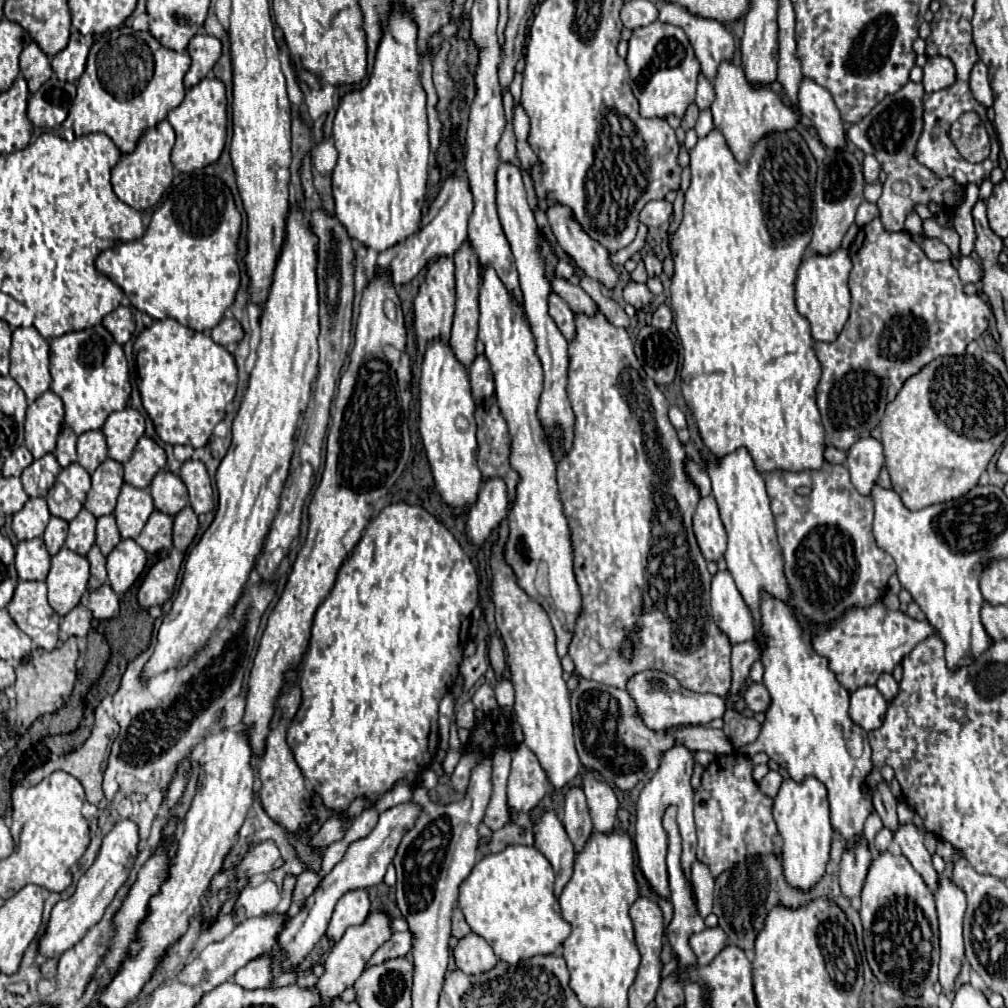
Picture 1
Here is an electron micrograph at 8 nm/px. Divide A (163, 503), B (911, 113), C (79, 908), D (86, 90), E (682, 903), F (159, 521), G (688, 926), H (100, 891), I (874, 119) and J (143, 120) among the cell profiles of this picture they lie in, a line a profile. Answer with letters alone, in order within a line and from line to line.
A
B I
C H
D J
E G
F

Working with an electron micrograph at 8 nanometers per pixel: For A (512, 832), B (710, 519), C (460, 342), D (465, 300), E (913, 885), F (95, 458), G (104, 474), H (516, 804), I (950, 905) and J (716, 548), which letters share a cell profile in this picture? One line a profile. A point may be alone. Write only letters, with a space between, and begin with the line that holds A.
A
B J
C D
E
F
G
H
I

